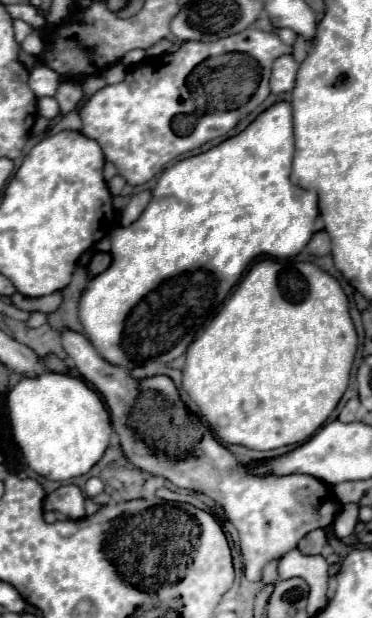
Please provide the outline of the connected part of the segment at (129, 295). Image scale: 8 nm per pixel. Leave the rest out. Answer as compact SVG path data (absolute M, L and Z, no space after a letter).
M279 102L275 106L271 106L267 112L263 112L255 122L251 122L241 134L225 140L223 144L201 152L197 156L185 158L177 164L173 164L171 168L167 168L161 178L157 180L157 186L153 190L153 198L149 202L149 206L145 208L145 212L139 216L139 220L135 220L131 226L127 228L117 228L111 232L111 266L97 274L91 284L83 290L81 298L79 298L79 322L89 338L89 342L93 344L93 348L97 348L97 352L103 356L103 360L107 360L109 364L117 364L117 366L125 366L127 370L133 370L137 364L149 360L149 358L157 358L163 352L171 352L171 358L179 358L187 346L197 338L197 334L205 328L207 318L213 318L217 314L217 310L221 308L223 300L227 298L227 294L231 292L231 288L237 284L237 280L241 278L241 274L247 270L247 266L257 258L257 256L271 256L277 260L287 260L297 256L307 242L313 236L313 222L319 214L317 208L317 194L301 190L297 184L293 184L289 180L291 174L291 160L293 160L293 116L291 116L291 106L287 102Z

